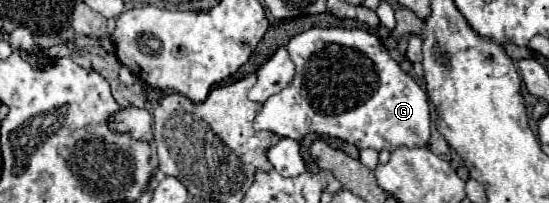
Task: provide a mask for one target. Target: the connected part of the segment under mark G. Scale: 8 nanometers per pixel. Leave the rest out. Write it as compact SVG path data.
M311 28L297 34L287 44L295 64L293 82L279 94L271 96L255 118L259 130L271 130L277 136L303 140L307 134L331 136L355 144L359 150L375 148L393 152L399 146L419 148L429 142L429 102L421 86L405 74L399 64L383 50L379 38L367 30L345 28Z

